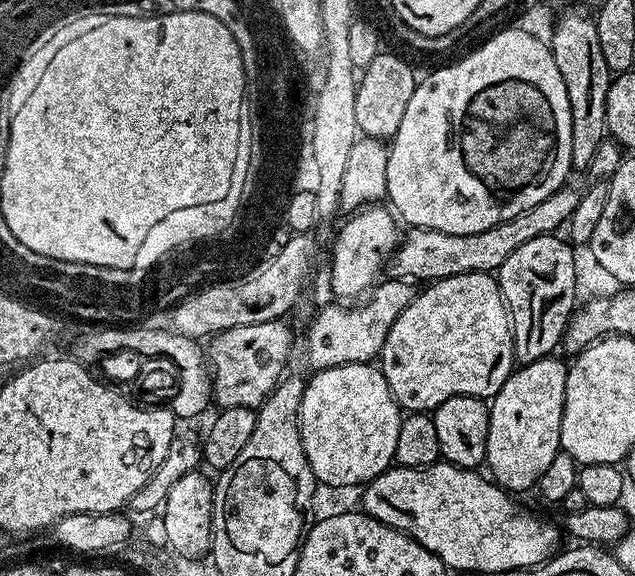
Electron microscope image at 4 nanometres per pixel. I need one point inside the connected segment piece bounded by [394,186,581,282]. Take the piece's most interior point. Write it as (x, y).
(422, 254)

